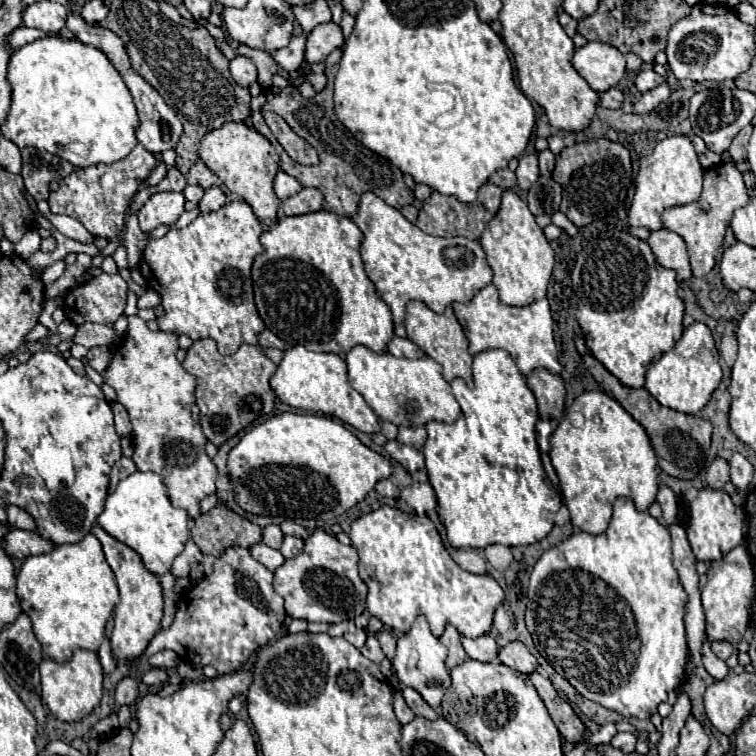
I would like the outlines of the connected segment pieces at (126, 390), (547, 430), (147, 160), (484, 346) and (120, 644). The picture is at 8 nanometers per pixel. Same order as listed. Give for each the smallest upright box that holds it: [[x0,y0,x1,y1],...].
[[102,316,216,520],[536,418,558,452],[50,144,154,240],[452,284,562,376],[92,524,164,658]]

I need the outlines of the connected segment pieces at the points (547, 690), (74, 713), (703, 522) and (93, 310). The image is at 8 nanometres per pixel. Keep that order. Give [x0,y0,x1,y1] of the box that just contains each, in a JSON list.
[[530,672,584,742],[40,650,104,722],[688,458,744,562],[64,274,128,326]]

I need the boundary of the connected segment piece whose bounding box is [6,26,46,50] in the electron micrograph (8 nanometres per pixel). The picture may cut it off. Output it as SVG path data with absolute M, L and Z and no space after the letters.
M18 26L16 30L12 30L12 34L8 36L8 46L12 48L12 50L18 50L18 48L22 48L24 44L28 44L28 42L32 42L34 38L40 38L40 36L46 36L42 30L36 30L36 28L26 28L26 26Z

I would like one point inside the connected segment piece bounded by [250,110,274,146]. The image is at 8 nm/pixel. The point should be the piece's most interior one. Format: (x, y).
(258, 122)

